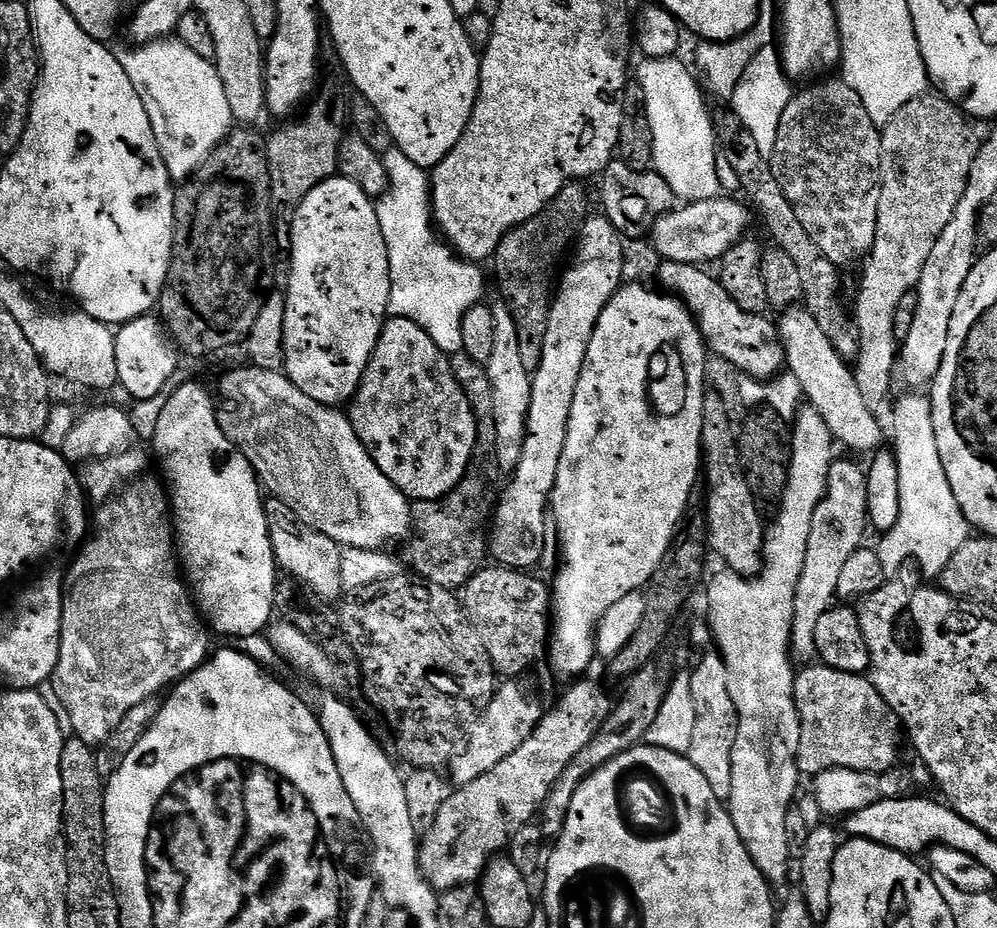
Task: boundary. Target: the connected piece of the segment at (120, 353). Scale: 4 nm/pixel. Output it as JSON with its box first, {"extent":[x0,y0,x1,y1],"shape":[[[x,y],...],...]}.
{"extent":[115,314,180,400],"shape":[[[152,314],[139,316],[123,324],[116,332],[115,362],[119,387],[127,397],[136,400],[154,399],[171,380],[178,366],[180,352],[163,323]]]}

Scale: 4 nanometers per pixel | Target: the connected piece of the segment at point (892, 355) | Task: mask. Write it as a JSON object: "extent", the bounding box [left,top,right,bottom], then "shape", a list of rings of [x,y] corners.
{"extent":[854,94,981,410],"shape":[[[925,94],[906,102],[898,114],[883,125],[882,166],[880,167],[880,201],[878,226],[872,251],[863,261],[864,277],[856,296],[854,322],[858,326],[860,345],[854,361],[858,390],[873,410],[888,400],[898,359],[898,343],[894,336],[895,306],[906,294],[920,287],[926,258],[934,250],[934,242],[942,238],[962,194],[970,165],[978,154],[981,141],[965,116],[950,100],[939,94]]]}

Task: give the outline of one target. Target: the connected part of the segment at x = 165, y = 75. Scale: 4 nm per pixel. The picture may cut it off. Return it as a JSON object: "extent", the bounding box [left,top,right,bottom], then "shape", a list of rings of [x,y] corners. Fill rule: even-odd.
{"extent":[119,38,234,181],"shape":[[[175,38],[151,40],[135,50],[119,53],[122,70],[130,74],[130,82],[134,82],[134,90],[138,90],[138,98],[150,114],[166,170],[173,181],[187,181],[234,127],[222,78],[218,78],[213,61],[194,54],[190,46]]]}

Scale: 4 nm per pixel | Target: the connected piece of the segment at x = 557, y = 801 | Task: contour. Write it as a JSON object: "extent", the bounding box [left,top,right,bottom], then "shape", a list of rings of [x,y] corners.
{"extent":[538,666,670,837],"shape":[[[652,666],[643,668],[637,676],[633,676],[631,680],[627,681],[626,688],[628,690],[625,692],[624,698],[615,703],[606,722],[602,722],[598,734],[594,734],[592,741],[586,746],[582,746],[582,750],[578,750],[574,762],[570,762],[570,766],[566,766],[566,770],[562,770],[558,782],[554,782],[550,794],[544,800],[544,807],[538,813],[539,826],[544,831],[545,837],[560,837],[566,826],[570,802],[574,798],[578,786],[582,786],[582,782],[587,776],[594,774],[594,770],[606,766],[606,762],[618,758],[618,754],[635,748],[647,737],[651,723],[658,718],[658,712],[662,708],[662,702],[665,700],[670,683],[666,676],[665,678],[659,676],[654,669],[655,667]]]}

